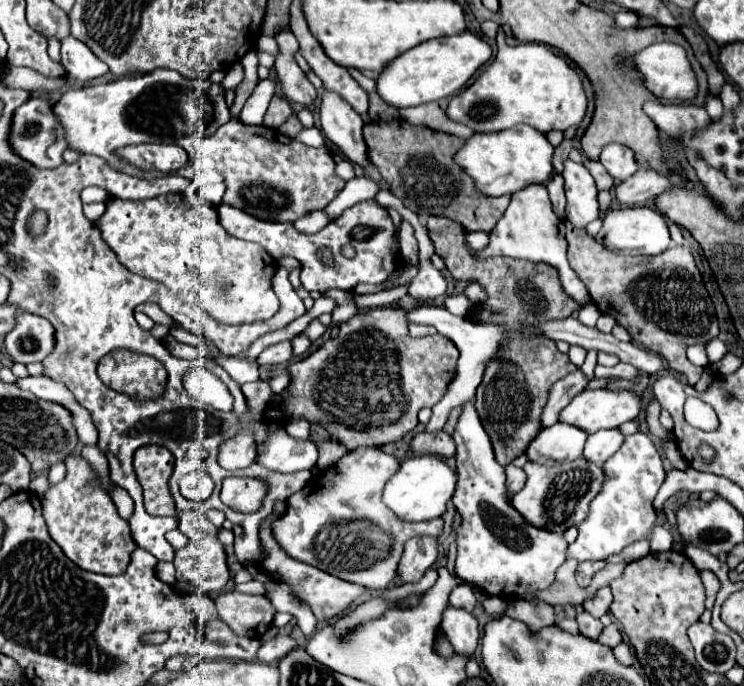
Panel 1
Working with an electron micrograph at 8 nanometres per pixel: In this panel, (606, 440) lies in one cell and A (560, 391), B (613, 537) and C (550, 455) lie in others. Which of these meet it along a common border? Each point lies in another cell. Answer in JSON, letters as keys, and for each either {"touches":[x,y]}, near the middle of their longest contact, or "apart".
{"A":"apart","B":{"touches":[614,452]},"C":{"touches":[585,446]}}

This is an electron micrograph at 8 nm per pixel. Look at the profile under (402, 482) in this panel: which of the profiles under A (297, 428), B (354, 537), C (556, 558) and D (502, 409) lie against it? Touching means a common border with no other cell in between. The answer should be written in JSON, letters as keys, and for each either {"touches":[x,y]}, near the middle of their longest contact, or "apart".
{"A":"apart","B":{"touches":[393,511]},"C":{"touches":[457,484]},"D":"apart"}

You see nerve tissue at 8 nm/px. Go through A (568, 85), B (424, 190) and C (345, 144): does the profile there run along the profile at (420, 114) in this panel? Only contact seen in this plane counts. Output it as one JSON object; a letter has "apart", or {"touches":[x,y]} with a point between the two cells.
{"A":{"touches":[459,122]},"B":{"touches":[432,128]},"C":"apart"}

